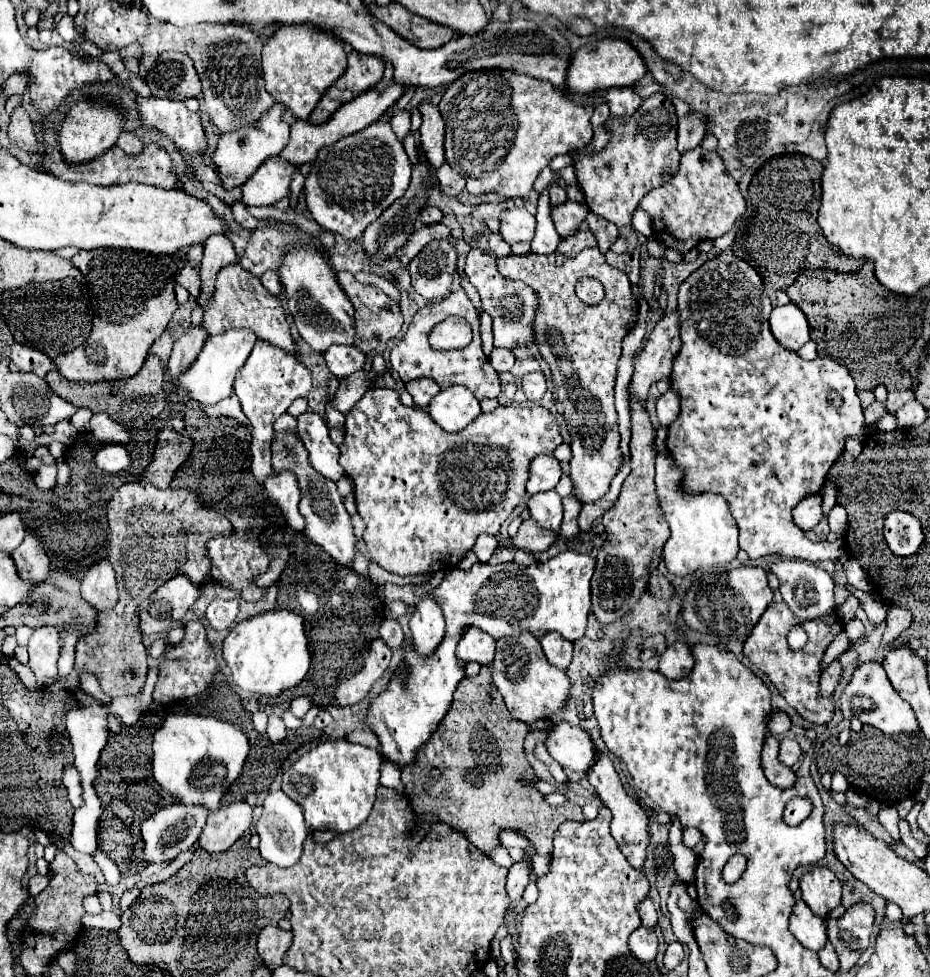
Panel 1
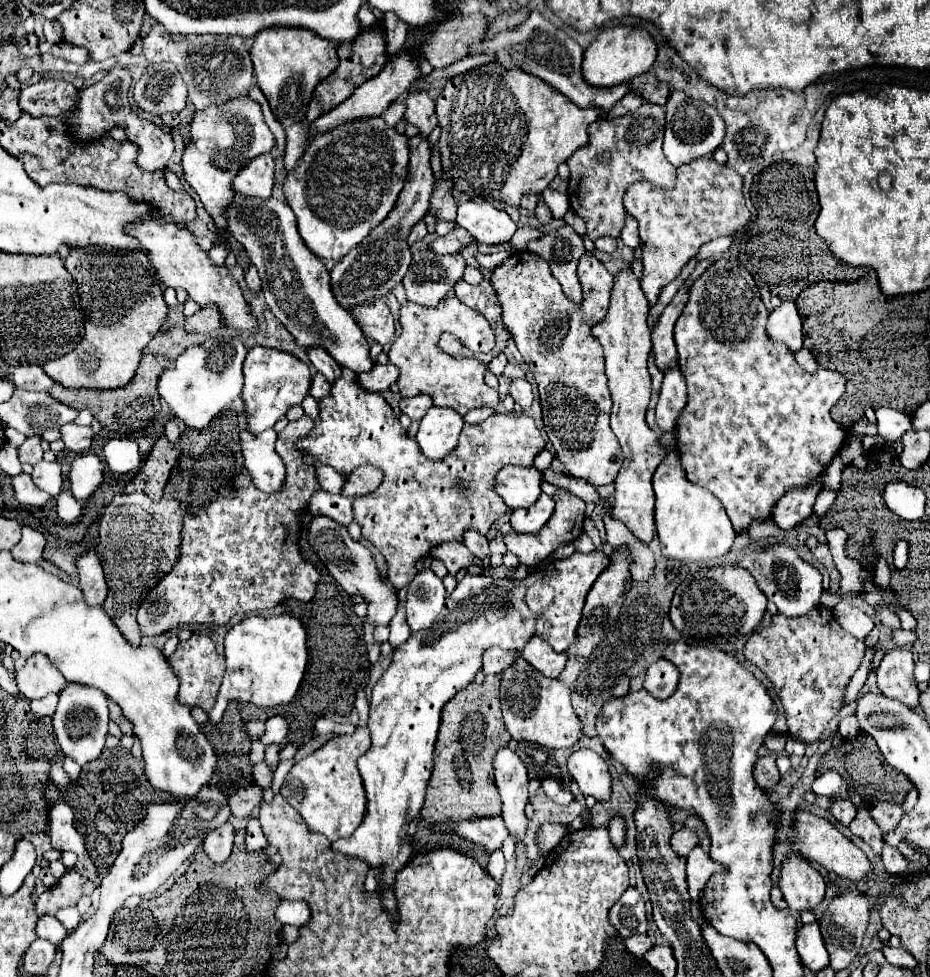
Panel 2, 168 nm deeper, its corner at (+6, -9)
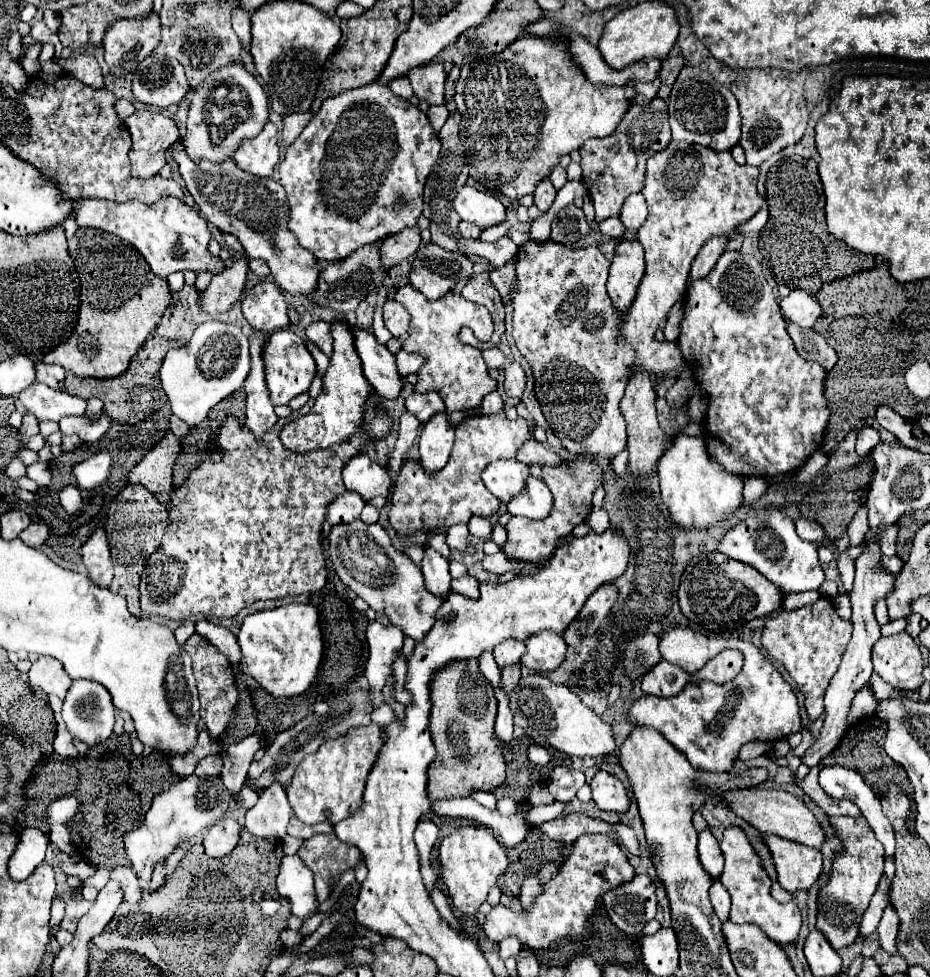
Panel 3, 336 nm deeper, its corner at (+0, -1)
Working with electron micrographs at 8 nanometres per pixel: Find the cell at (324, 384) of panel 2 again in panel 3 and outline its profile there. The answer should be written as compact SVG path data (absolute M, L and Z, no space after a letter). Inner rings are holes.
M311 341L307 343L307 349L311 351L311 355L313 355L315 363L317 363L317 373L323 377L323 375L325 375L325 371L327 371L327 367L329 367L329 357L327 357L323 351L319 351Z

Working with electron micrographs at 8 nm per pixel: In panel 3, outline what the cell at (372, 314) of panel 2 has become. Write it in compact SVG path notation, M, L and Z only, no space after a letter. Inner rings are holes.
M385 301L383 319L385 319L385 327L397 339L407 333L407 327L409 327L409 321L411 321L407 309L401 303L397 303L397 301Z

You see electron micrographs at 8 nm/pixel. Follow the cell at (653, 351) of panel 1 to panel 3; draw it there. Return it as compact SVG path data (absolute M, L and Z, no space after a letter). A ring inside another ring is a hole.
M715 237L715 239L709 239L709 241L701 247L699 255L695 257L695 261L693 261L693 265L691 265L691 271L689 271L687 283L697 281L697 279L701 279L703 275L707 275L707 273L713 269L713 265L717 263L719 255L723 253L725 245L727 245L727 237Z

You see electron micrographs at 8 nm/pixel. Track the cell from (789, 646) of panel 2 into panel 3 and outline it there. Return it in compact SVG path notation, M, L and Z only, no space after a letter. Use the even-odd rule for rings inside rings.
M821 597L817 603L805 605L789 613L781 611L775 619L765 621L761 643L773 659L783 663L791 679L801 689L805 697L805 711L811 721L819 719L825 711L823 695L831 677L837 673L837 667L851 639L851 633L853 633L853 621L841 619L833 607L833 601L827 597Z

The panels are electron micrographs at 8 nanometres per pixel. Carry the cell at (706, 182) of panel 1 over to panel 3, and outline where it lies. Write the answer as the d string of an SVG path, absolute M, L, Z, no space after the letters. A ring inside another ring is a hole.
M671 141L669 147L657 155L653 155L649 161L647 161L647 175L645 175L645 189L641 189L643 197L647 199L647 207L649 207L649 215L647 215L647 221L645 225L641 227L636 238L642 244L645 250L645 264L646 271L637 290L637 297L635 297L635 303L631 305L629 313L625 315L623 319L623 325L615 313L615 307L611 305L609 301L609 295L607 295L607 289L605 289L605 283L607 283L607 277L609 277L609 261L603 257L603 253L597 249L597 247L585 247L585 249L569 249L565 245L559 245L559 243L553 243L553 241L543 241L543 243L537 243L537 241L527 241L525 245L519 247L517 255L515 255L515 275L517 275L517 281L515 281L515 287L511 291L511 303L513 303L513 339L515 339L515 345L519 347L519 351L523 353L523 357L527 359L527 363L531 365L533 369L533 375L535 375L535 393L537 393L537 399L541 403L541 409L543 409L543 415L549 423L549 427L553 429L553 433L561 439L563 447L567 447L569 453L577 455L577 457L605 457L605 459L613 459L617 453L621 453L627 445L627 433L625 433L625 419L623 415L619 413L619 401L623 397L623 391L625 391L625 383L629 381L631 373L635 369L641 369L641 371L653 371L653 373L663 373L663 371L673 371L677 369L675 365L681 365L683 367L683 357L681 357L681 351L675 343L669 343L669 341L655 341L655 329L659 327L659 323L667 317L669 309L683 299L685 295L685 289L687 289L687 273L689 273L689 267L691 267L691 261L697 257L697 251L705 245L707 239L711 237L721 237L721 235L729 235L739 223L743 221L749 221L763 205L763 197L757 193L757 177L759 177L759 169L753 167L753 165L737 165L735 159L731 157L729 151L713 151L713 149L707 149L707 147L701 147L701 145L691 145L691 143L685 143L685 141Z

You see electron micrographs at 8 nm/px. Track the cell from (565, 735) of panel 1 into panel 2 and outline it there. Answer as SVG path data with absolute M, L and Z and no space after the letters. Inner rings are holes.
M591 749L573 751L569 757L569 773L577 781L581 793L595 797L597 803L611 799L609 765Z

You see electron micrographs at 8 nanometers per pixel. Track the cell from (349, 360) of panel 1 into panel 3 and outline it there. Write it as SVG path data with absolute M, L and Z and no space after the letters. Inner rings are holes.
M315 321L307 327L307 337L313 341L327 357L333 355L333 337L331 337L331 325L327 321Z

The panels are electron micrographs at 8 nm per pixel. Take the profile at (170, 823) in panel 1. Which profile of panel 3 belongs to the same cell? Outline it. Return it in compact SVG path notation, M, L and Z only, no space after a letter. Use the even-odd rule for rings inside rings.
M187 775L181 783L169 787L153 797L153 805L145 815L143 827L125 833L125 855L131 861L131 869L139 879L149 879L153 875L153 865L171 857L177 849L183 847L185 841L191 841L197 835L203 835L215 821L219 821L231 805L231 793L223 785L221 775L215 777L197 777Z

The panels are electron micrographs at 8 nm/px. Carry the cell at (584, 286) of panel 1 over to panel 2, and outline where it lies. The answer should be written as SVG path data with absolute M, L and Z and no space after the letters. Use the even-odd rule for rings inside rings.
M569 225L545 233L543 239L527 243L527 249L547 259L551 271L555 273L555 279L561 283L565 295L571 301L581 301L581 287L575 271L579 257L585 253L585 247L583 247L583 239Z

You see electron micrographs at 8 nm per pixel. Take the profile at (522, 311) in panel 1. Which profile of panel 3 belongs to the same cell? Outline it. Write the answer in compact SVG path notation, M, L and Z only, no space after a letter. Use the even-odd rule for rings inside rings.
M479 273L479 275L473 275L467 285L461 289L461 295L473 303L481 303L489 309L489 313L493 315L493 323L495 323L495 333L493 333L493 339L487 341L487 343L481 343L473 337L473 333L469 331L463 331L459 333L459 339L463 343L469 343L477 349L491 349L495 345L499 345L499 337L501 333L505 333L505 307L501 303L501 295L497 293L497 289L493 287L493 283L489 281L489 275L487 273Z

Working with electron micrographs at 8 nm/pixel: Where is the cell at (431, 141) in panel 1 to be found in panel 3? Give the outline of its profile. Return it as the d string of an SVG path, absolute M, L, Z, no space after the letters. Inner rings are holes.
M429 63L429 65L417 67L409 73L409 81L411 81L415 97L419 101L427 101L429 105L443 103L445 77L447 77L447 73L443 69L443 63Z

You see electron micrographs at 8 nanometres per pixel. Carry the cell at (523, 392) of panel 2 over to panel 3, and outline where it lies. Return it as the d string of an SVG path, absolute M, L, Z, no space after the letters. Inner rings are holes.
M509 363L505 367L505 393L521 399L523 391L525 391L525 385L527 385L527 377L525 377L525 371L521 369L521 365L519 363Z

